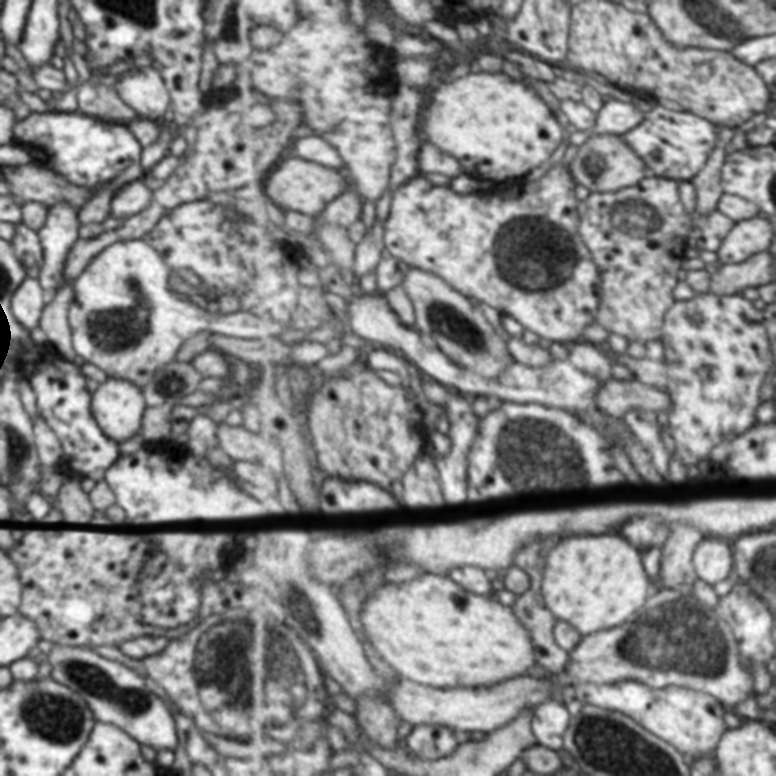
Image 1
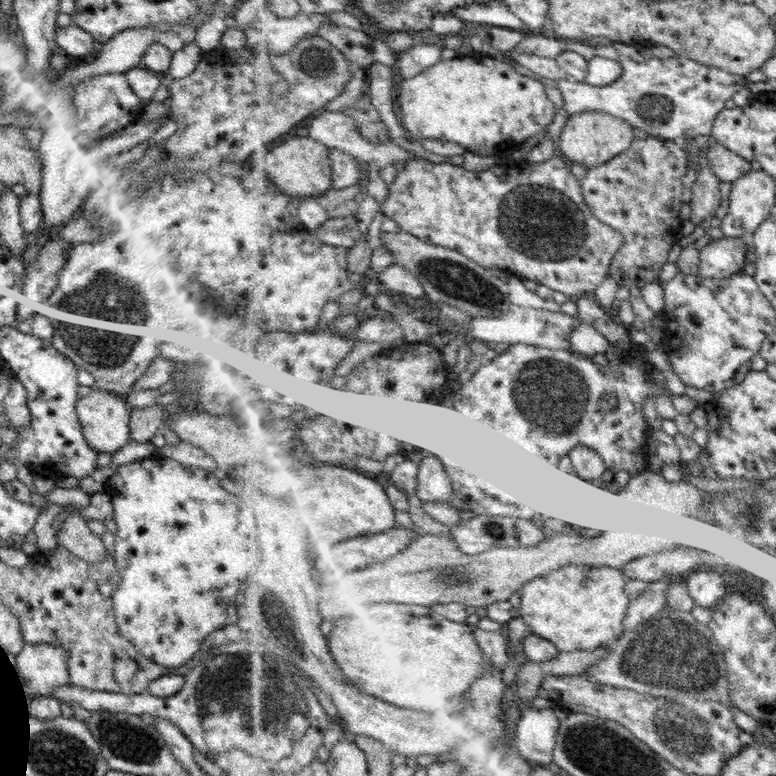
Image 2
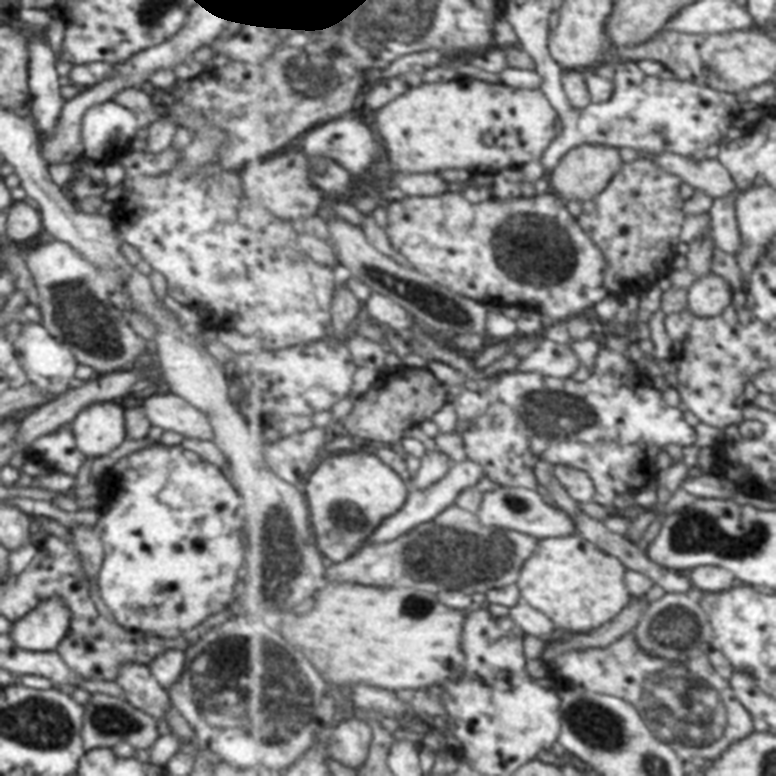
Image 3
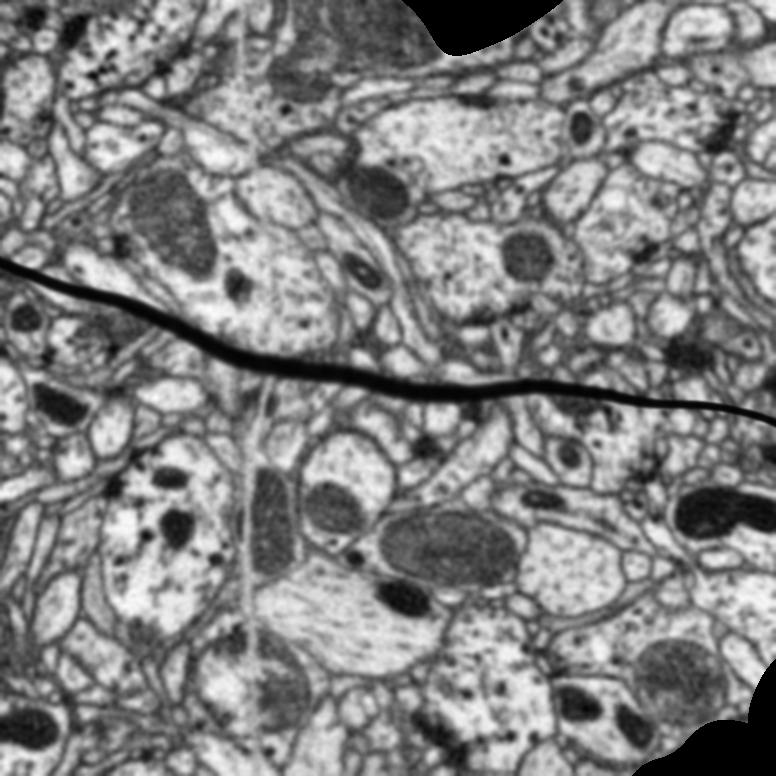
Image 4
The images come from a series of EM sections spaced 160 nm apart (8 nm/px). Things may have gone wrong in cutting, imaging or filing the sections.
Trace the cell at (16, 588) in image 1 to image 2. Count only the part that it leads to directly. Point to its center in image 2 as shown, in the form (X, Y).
(4, 628)

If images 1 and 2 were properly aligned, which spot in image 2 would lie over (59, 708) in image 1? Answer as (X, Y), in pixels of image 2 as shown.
(75, 756)

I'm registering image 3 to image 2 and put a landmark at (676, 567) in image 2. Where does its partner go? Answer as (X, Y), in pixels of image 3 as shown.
(682, 561)

